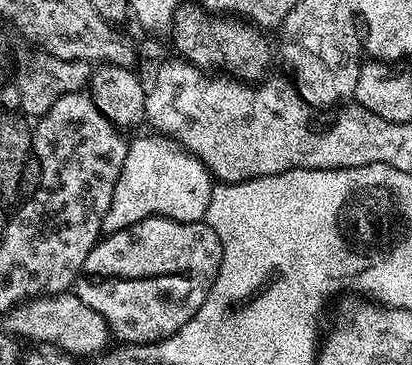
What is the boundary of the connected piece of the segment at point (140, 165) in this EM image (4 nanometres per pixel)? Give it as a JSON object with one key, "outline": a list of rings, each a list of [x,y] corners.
{"outline":[[[152,133],[127,146],[127,157],[119,181],[103,216],[106,232],[124,231],[145,219],[160,217],[180,223],[204,220],[215,186],[205,165],[177,146],[170,138]]]}

